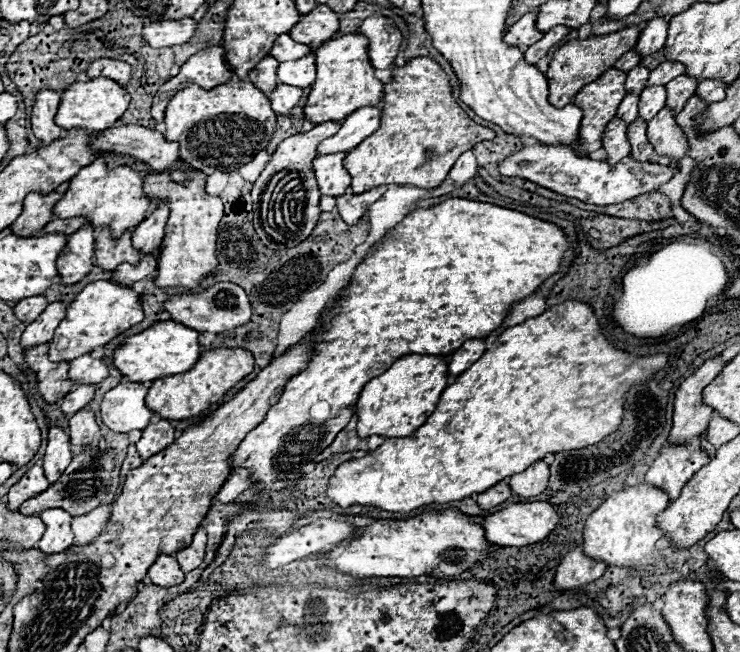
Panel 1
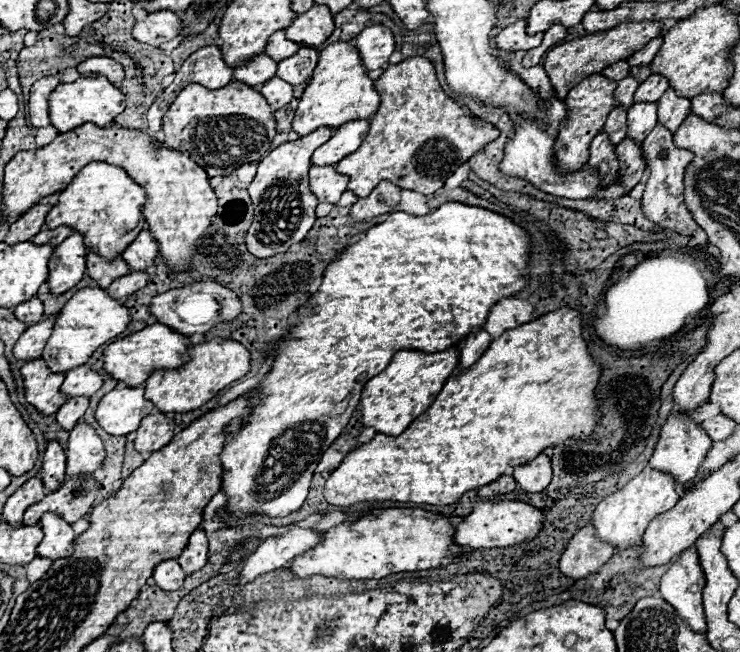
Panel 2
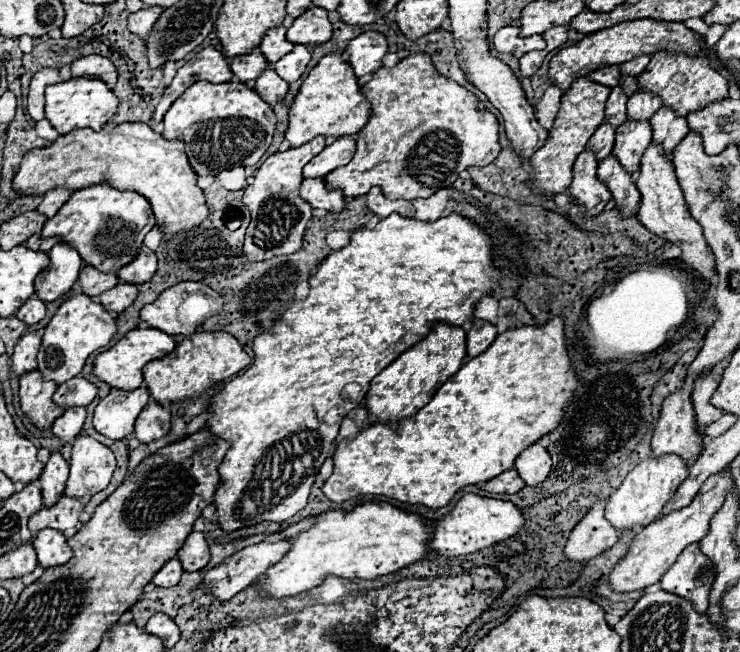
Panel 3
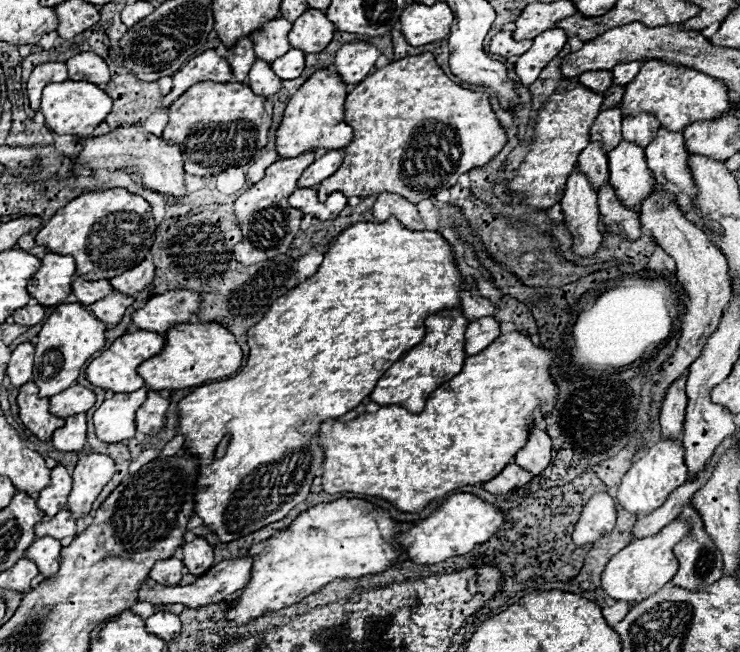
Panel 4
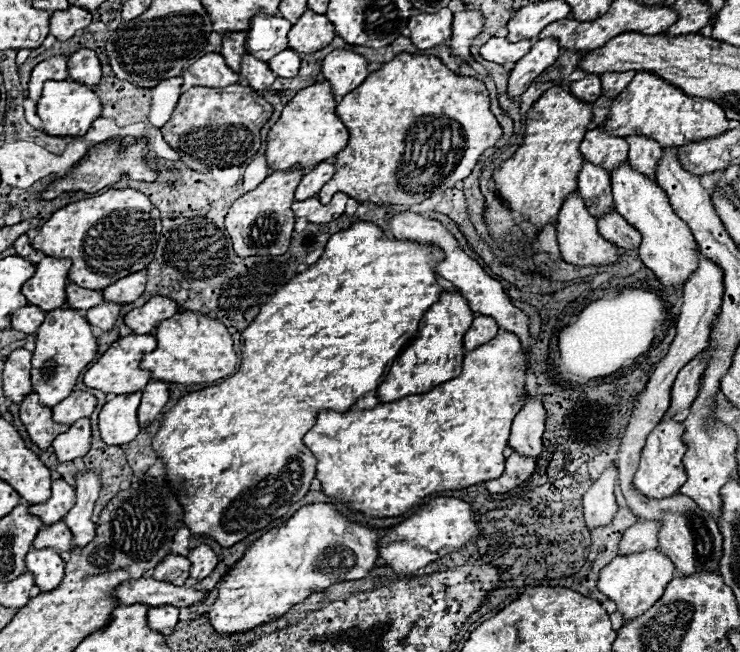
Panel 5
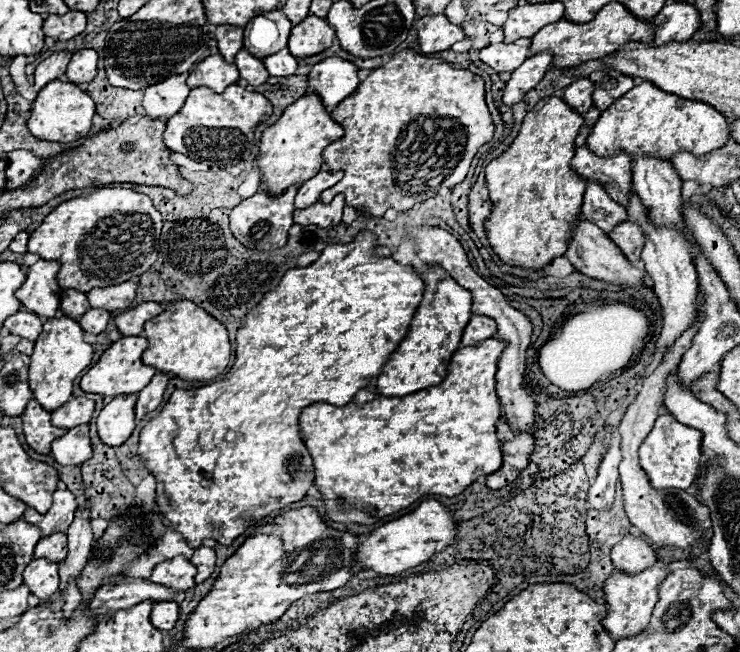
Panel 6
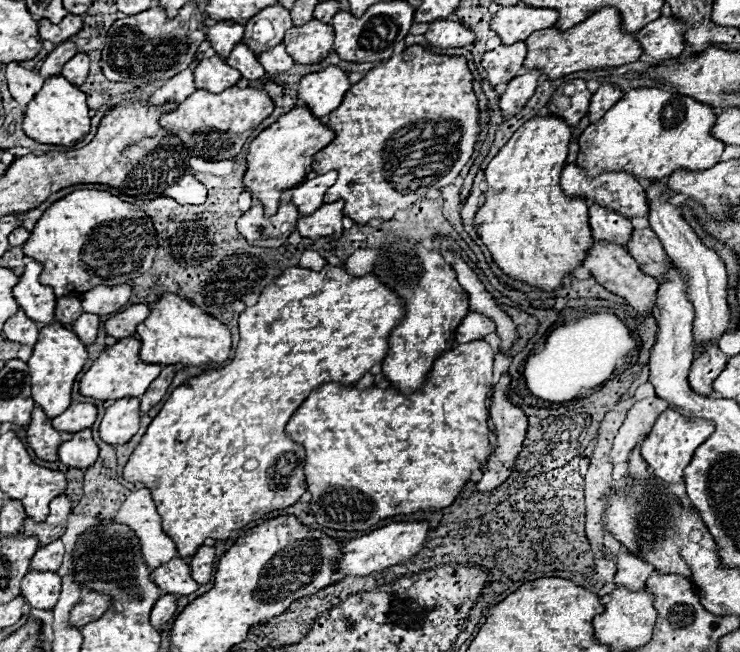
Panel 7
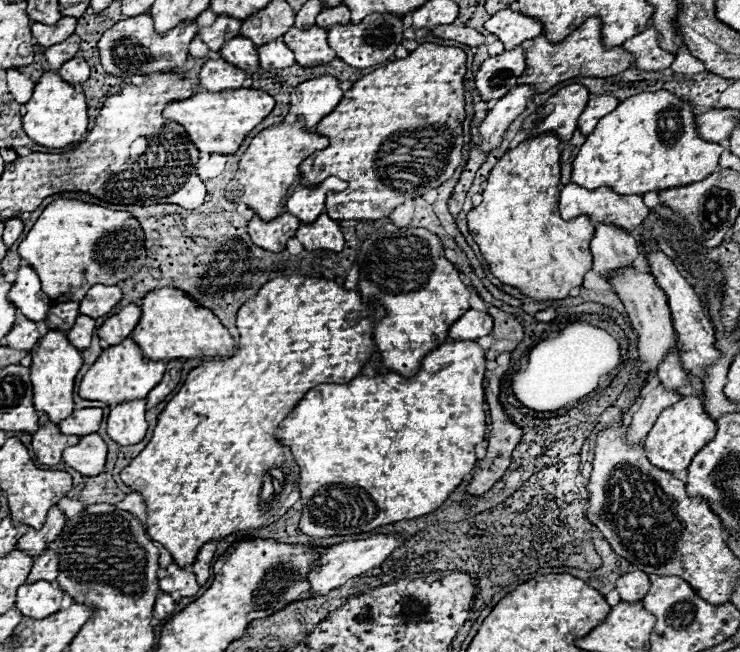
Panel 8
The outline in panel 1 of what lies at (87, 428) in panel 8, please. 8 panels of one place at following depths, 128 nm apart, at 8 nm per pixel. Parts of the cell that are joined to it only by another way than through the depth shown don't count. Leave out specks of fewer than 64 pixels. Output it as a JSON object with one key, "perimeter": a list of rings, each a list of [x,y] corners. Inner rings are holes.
{"perimeter":[[[90,354],[80,356],[70,362],[68,378],[74,384],[100,384],[108,376],[108,366],[102,358],[92,358]]]}

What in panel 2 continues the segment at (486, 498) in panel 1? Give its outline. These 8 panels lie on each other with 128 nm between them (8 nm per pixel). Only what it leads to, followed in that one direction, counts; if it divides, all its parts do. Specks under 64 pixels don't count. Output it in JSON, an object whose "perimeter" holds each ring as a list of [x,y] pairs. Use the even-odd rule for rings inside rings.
{"perimeter":[[[506,474],[506,476],[500,476],[498,480],[494,480],[492,484],[482,486],[478,490],[478,494],[482,498],[492,498],[492,496],[498,496],[498,494],[508,494],[512,490],[516,490],[516,480],[510,474]]]}

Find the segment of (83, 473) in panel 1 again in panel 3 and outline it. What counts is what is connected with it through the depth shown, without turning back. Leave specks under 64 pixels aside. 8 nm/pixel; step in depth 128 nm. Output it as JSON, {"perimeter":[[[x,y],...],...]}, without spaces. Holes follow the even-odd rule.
{"perimeter":[[[62,496],[56,506],[42,508],[34,516],[30,516],[28,528],[32,532],[40,532],[42,528],[54,528],[54,530],[66,532],[66,530],[74,528],[80,522],[78,516],[80,516],[82,508],[84,508],[84,504],[80,500]]]}

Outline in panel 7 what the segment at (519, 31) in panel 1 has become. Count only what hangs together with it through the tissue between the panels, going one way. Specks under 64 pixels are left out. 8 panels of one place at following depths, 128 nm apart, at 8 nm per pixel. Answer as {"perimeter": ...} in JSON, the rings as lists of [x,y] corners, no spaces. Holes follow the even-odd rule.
{"perimeter":[[[518,42],[512,46],[500,44],[496,50],[490,50],[482,56],[482,68],[488,72],[486,80],[492,88],[508,84],[522,70],[526,58],[526,44]]]}

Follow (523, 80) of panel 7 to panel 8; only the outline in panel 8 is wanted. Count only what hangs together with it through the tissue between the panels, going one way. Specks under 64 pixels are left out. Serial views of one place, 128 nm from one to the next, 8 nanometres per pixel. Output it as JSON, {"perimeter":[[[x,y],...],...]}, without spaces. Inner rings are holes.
{"perimeter":[[[516,86],[486,114],[478,128],[482,136],[482,142],[478,146],[484,156],[488,156],[494,148],[500,146],[506,128],[524,112],[532,94],[534,90],[530,86]]]}

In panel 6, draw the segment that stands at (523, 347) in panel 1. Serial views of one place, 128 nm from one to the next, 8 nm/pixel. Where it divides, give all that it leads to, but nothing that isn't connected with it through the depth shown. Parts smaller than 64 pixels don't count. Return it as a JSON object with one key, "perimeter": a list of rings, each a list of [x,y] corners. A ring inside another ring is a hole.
{"perimeter":[[[490,338],[490,340],[482,340],[474,346],[466,346],[466,348],[458,348],[454,352],[454,358],[450,360],[450,366],[446,370],[446,378],[442,380],[440,386],[432,386],[432,388],[424,388],[420,392],[414,392],[414,394],[408,394],[404,398],[388,398],[388,396],[376,396],[374,400],[358,406],[356,402],[348,402],[346,406],[332,406],[332,404],[326,404],[326,402],[314,402],[310,404],[306,410],[302,410],[300,414],[300,436],[314,460],[314,486],[318,484],[318,490],[320,490],[320,498],[324,502],[324,514],[328,520],[334,520],[334,522],[342,522],[342,524],[374,524],[378,518],[384,518],[384,516],[390,516],[394,512],[400,512],[404,508],[408,508],[410,504],[414,504],[416,500],[422,500],[422,498],[428,498],[428,496],[446,496],[446,498],[452,498],[456,494],[460,494],[462,490],[466,490],[478,476],[488,476],[490,472],[496,472],[500,466],[502,466],[502,452],[500,452],[500,442],[494,434],[498,422],[500,422],[500,416],[502,416],[502,406],[500,406],[500,400],[496,396],[496,380],[494,380],[494,374],[496,374],[496,360],[498,356],[502,354],[504,350],[504,342],[496,340],[496,338]]]}

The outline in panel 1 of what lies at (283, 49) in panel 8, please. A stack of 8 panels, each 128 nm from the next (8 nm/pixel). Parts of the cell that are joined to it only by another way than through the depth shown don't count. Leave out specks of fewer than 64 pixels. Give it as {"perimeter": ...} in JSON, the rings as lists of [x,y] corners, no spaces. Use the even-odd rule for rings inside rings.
{"perimeter":[[[310,52],[302,60],[282,62],[278,66],[278,78],[280,78],[280,82],[288,84],[288,86],[298,86],[298,88],[312,86],[314,78],[316,78],[316,66],[314,66],[314,62],[316,62],[314,52]]]}

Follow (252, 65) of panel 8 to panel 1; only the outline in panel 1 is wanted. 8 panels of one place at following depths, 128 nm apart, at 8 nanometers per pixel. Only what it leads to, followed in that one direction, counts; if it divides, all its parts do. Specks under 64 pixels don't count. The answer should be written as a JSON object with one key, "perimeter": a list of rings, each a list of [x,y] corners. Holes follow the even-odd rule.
{"perimeter":[[[278,84],[270,94],[272,110],[276,114],[288,114],[294,108],[294,104],[298,104],[300,96],[302,96],[300,88],[290,88],[288,84]]]}

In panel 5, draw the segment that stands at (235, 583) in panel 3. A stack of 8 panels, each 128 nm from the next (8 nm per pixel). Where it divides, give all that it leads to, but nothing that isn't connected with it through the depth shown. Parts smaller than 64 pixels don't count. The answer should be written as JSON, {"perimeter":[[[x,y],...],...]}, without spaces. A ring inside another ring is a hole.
{"perimeter":[[[138,578],[138,580],[128,580],[122,582],[116,590],[114,590],[114,598],[118,600],[118,604],[148,604],[148,606],[176,606],[176,608],[184,608],[184,606],[192,606],[198,600],[204,600],[206,594],[186,588],[186,586],[174,586],[168,582],[158,582],[154,578]]]}

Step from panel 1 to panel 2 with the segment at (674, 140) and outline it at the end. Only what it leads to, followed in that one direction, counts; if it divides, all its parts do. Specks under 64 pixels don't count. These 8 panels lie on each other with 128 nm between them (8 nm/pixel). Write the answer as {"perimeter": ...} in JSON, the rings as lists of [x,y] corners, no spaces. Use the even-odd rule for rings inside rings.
{"perimeter":[[[656,124],[656,128],[646,136],[642,144],[642,154],[646,160],[646,176],[644,176],[646,188],[642,196],[644,216],[662,228],[678,232],[682,236],[692,236],[698,230],[698,224],[694,222],[690,210],[686,208],[682,180],[684,180],[684,168],[694,154],[676,148],[672,142],[672,134],[662,124]]]}

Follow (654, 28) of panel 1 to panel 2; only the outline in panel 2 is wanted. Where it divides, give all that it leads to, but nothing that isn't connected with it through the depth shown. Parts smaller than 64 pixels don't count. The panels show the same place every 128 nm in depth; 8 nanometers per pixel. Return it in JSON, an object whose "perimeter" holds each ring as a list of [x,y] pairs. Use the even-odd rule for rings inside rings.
{"perimeter":[[[662,36],[650,40],[650,44],[646,44],[646,48],[642,48],[642,50],[636,52],[634,56],[630,56],[626,62],[628,62],[632,68],[636,68],[636,66],[646,66],[646,64],[652,62],[652,58],[656,56],[656,52],[658,52],[660,46],[662,46]]]}

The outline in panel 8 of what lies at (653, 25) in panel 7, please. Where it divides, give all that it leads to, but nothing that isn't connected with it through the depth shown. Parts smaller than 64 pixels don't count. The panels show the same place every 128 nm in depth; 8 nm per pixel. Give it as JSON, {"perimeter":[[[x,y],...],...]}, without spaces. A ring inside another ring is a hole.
{"perimeter":[[[648,28],[646,32],[626,40],[622,46],[634,58],[632,68],[638,68],[644,72],[666,70],[674,62],[674,54],[670,54],[658,46],[658,32],[654,28]]]}

